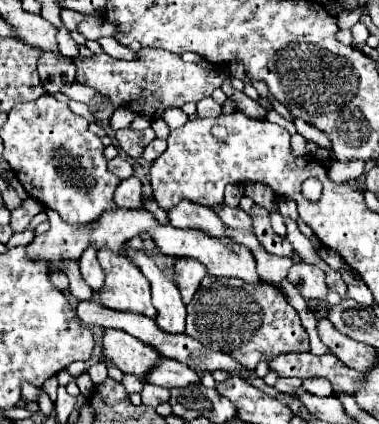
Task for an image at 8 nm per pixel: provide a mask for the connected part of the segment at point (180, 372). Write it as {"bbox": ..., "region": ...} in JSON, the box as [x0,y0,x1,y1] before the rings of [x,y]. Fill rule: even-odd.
{"bbox":[149,359,201,387],"region":[[[163,359],[159,367],[155,367],[155,373],[151,373],[149,383],[159,385],[159,387],[187,387],[187,385],[197,385],[201,383],[201,377],[197,371],[183,363],[175,363],[173,359]]]}

